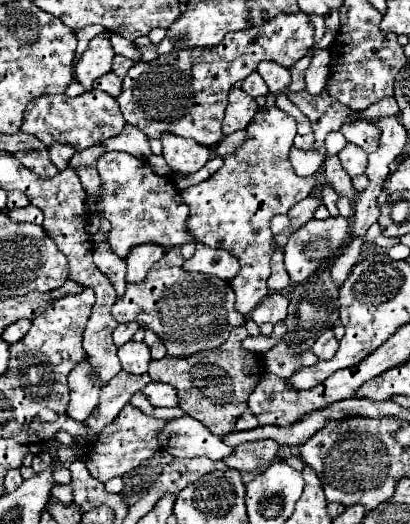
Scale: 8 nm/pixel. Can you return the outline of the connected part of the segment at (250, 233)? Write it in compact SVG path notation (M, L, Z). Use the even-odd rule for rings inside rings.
M267 95L267 111L265 113L257 113L251 123L247 125L247 139L243 143L243 147L239 147L233 155L225 155L225 163L219 171L215 171L207 181L185 189L181 193L183 201L187 201L187 205L191 207L191 233L195 233L197 241L203 241L209 247L219 247L229 251L231 255L235 255L239 259L239 273L233 277L231 287L237 295L235 307L239 307L239 313L247 315L251 313L267 295L269 295L269 287L267 287L267 277L271 273L271 255L275 251L273 245L273 233L271 233L271 219L277 213L287 213L295 203L299 203L303 197L307 197L313 187L317 185L315 177L299 177L295 175L291 163L289 163L289 151L293 147L293 137L297 133L297 123L291 115L279 111L275 107L275 95Z

